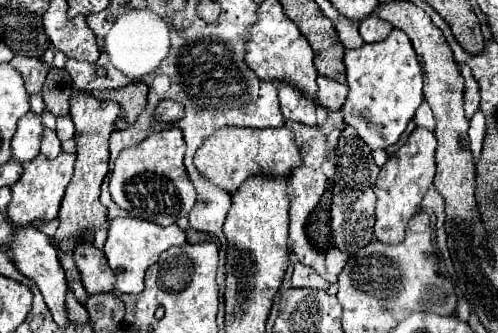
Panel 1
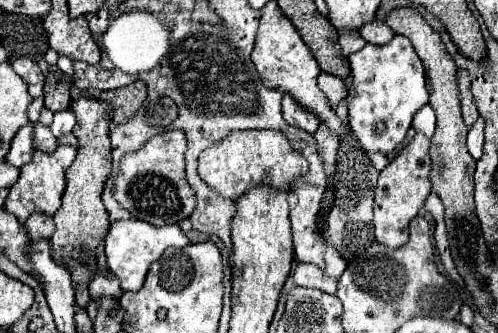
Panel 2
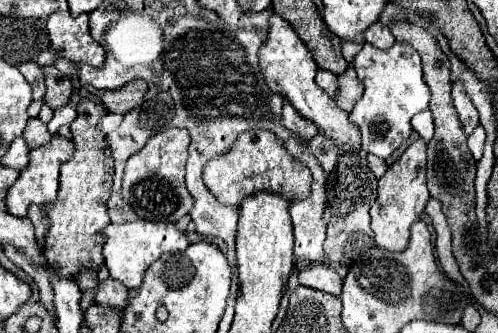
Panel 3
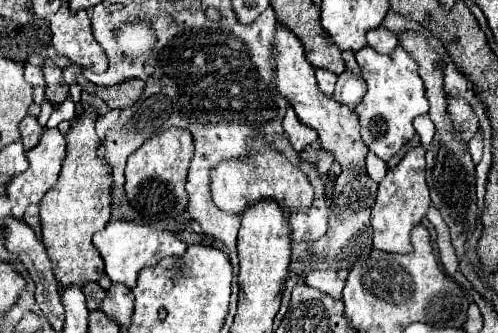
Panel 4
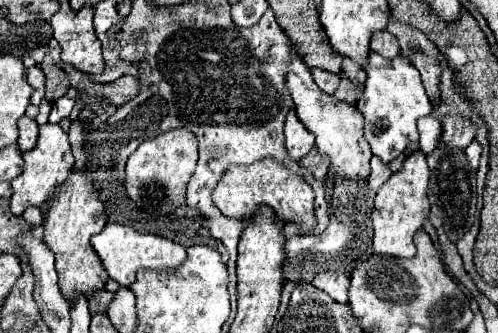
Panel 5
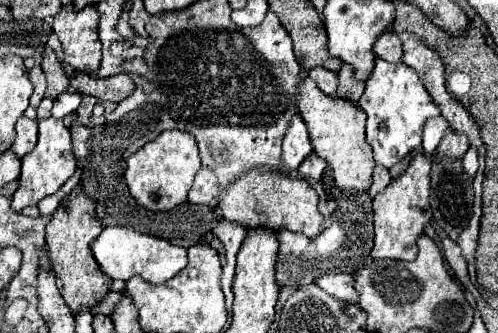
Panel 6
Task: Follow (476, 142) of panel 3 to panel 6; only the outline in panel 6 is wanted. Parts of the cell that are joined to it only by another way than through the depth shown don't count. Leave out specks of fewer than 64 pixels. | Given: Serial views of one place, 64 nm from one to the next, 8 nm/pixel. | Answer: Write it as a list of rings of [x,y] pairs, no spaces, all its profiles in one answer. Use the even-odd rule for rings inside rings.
[[[470,148],[470,150],[464,154],[462,168],[464,168],[464,174],[466,174],[466,176],[470,176],[470,178],[476,176],[476,170],[478,170],[478,154],[476,154],[476,148]]]

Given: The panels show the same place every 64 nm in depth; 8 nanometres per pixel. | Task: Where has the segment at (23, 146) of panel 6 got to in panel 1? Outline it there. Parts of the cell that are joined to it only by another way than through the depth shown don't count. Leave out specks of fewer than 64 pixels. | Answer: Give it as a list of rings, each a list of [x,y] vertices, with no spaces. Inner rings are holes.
[[[44,128],[44,132],[42,132],[42,146],[40,146],[40,152],[42,152],[44,156],[48,156],[48,158],[54,158],[54,156],[60,154],[60,150],[62,150],[62,148],[60,148],[60,140],[58,140],[56,132]]]

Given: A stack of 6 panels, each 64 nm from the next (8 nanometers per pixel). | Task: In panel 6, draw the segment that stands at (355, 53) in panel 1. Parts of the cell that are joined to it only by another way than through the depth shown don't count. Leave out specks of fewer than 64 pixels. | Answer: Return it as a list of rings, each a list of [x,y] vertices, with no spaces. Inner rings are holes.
[[[376,58],[374,72],[366,82],[366,90],[358,102],[366,112],[366,140],[374,148],[374,158],[380,166],[392,168],[404,160],[412,150],[422,146],[422,128],[430,118],[440,116],[440,108],[434,104],[432,96],[422,86],[418,74],[404,62],[392,64]]]

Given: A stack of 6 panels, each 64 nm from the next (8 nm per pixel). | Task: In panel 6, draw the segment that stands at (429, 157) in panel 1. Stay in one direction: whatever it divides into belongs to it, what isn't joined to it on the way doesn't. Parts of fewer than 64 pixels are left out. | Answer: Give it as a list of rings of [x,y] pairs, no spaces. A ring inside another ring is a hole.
[[[424,154],[416,156],[408,170],[390,182],[390,186],[374,198],[374,260],[414,260],[418,256],[416,240],[424,234],[424,226],[432,218],[430,208],[430,168],[432,160]]]

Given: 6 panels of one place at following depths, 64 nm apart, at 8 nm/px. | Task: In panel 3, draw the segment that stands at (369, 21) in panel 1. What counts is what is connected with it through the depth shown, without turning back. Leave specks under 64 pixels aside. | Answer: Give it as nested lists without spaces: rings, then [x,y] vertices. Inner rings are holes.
[[[380,22],[372,24],[372,26],[364,32],[364,36],[366,36],[366,42],[368,42],[368,44],[372,44],[372,46],[376,46],[376,48],[380,48],[380,50],[392,48],[394,42],[396,42],[394,36],[392,36],[392,32],[390,32],[390,28],[384,26],[384,24],[380,24]]]

